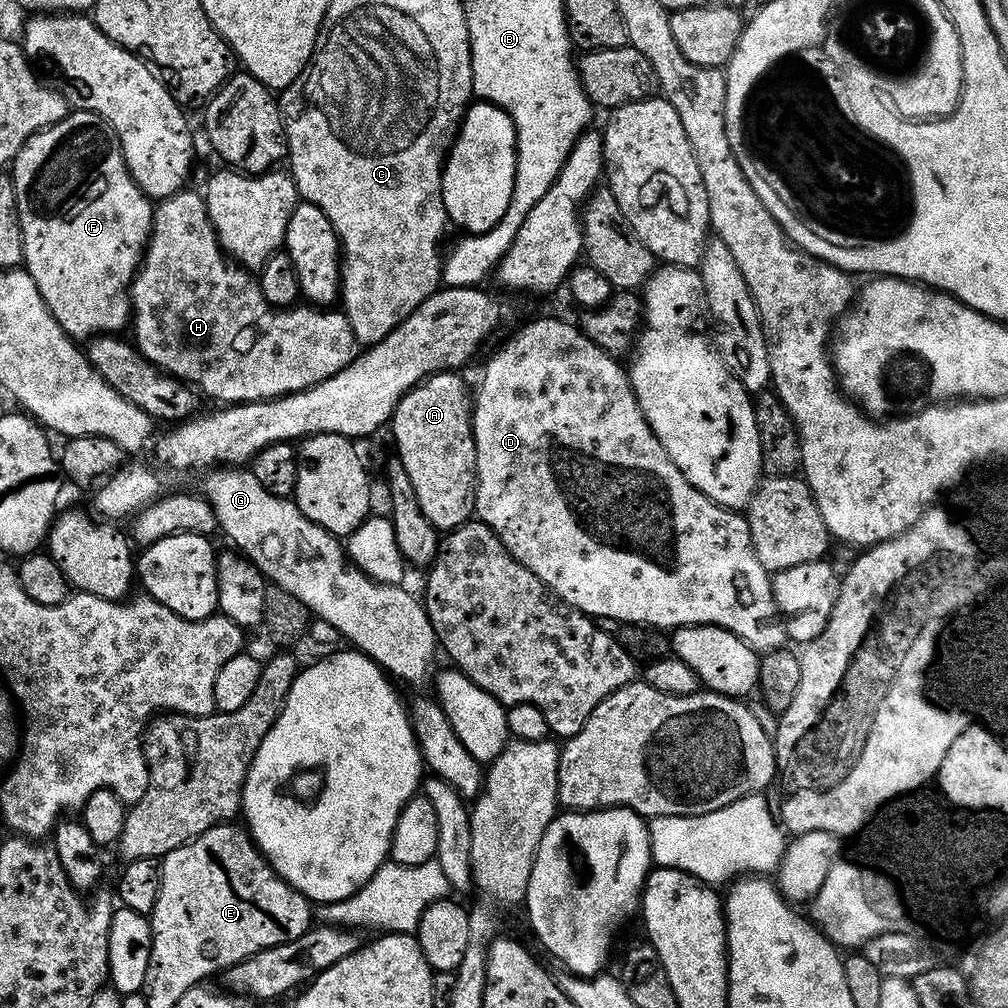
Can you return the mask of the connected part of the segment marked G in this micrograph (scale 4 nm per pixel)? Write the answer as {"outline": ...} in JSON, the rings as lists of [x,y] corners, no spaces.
{"outline":[[[220,466],[207,475],[202,495],[212,503],[219,531],[224,531],[237,544],[235,547],[252,561],[252,565],[264,575],[265,581],[286,590],[286,594],[294,594],[294,598],[298,598],[298,602],[302,602],[302,606],[306,606],[315,619],[324,620],[338,630],[341,638],[345,641],[348,639],[353,649],[369,656],[389,677],[398,676],[406,683],[413,684],[416,690],[427,689],[424,687],[433,683],[432,663],[436,660],[436,652],[438,656],[438,641],[423,603],[417,597],[415,600],[400,584],[382,584],[367,576],[361,568],[350,567],[345,545],[337,537],[306,518],[306,514],[302,514],[291,499],[270,494],[270,490],[266,490],[266,486],[262,486],[262,482],[258,482],[247,467]]]}

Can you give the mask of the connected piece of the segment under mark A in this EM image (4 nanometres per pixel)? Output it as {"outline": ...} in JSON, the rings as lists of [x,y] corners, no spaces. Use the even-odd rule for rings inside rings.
{"outline":[[[456,370],[433,372],[400,399],[392,412],[390,429],[396,443],[395,455],[410,476],[418,498],[420,512],[437,530],[451,530],[473,519],[476,506],[476,447],[472,437],[470,388]]]}

